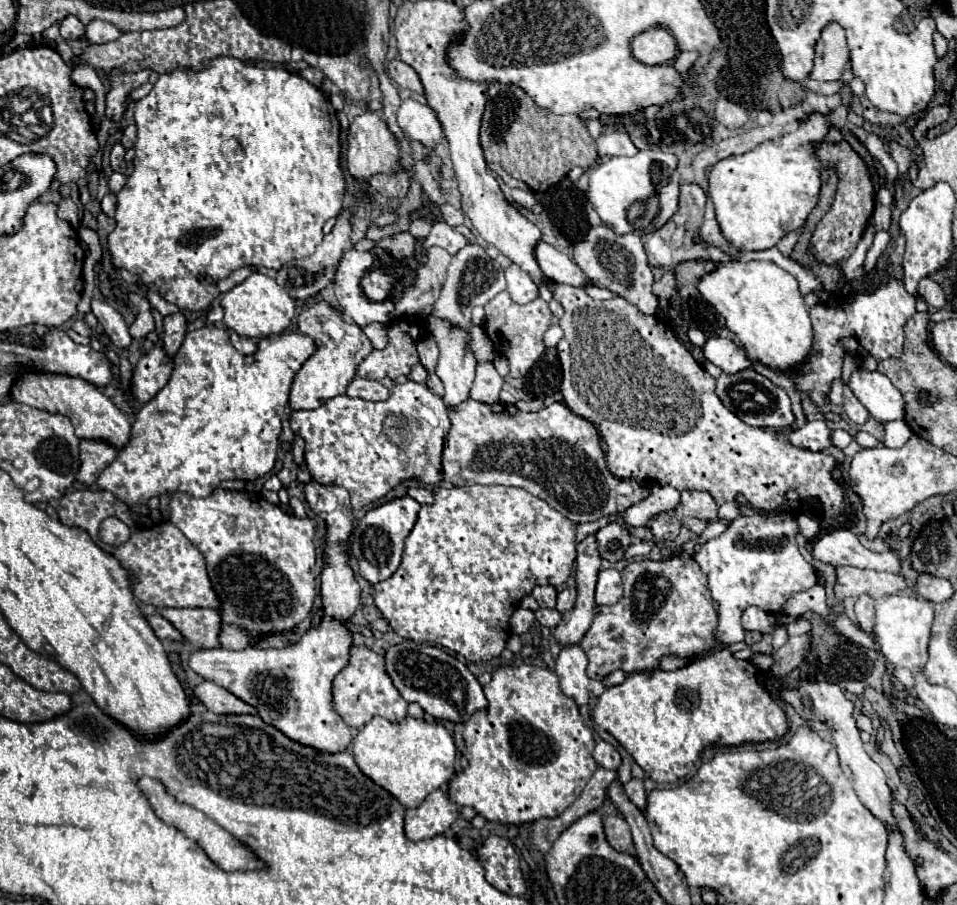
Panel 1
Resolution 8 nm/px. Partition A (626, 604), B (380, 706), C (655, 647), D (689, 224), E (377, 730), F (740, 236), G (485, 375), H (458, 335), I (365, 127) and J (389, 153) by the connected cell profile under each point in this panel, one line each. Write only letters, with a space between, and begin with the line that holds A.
A C
B
D
E
F
G
H
I J

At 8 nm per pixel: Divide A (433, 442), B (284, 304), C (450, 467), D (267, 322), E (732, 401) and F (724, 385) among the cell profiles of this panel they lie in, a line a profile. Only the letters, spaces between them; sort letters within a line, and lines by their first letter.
A
B D
C
E F

